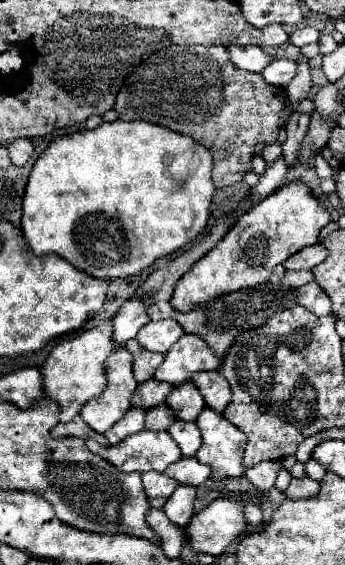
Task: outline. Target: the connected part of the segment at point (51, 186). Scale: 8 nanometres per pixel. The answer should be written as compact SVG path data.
M115 120L115 122L103 122L95 130L81 130L81 132L75 132L71 136L59 136L35 160L31 176L27 180L25 196L23 196L23 216L21 216L23 238L25 238L27 246L33 250L35 256L57 254L57 256L65 258L69 264L73 264L75 268L79 268L79 270L83 270L89 276L99 278L99 280L113 280L113 278L125 278L125 276L131 276L131 274L141 274L157 258L167 256L167 254L187 246L193 238L197 238L197 234L201 234L205 230L207 218L209 218L211 196L215 192L215 186L211 182L211 166L213 166L211 152L205 146L197 144L189 136L177 134L169 128L163 128L163 126L157 126L157 124L151 124L151 122Z

